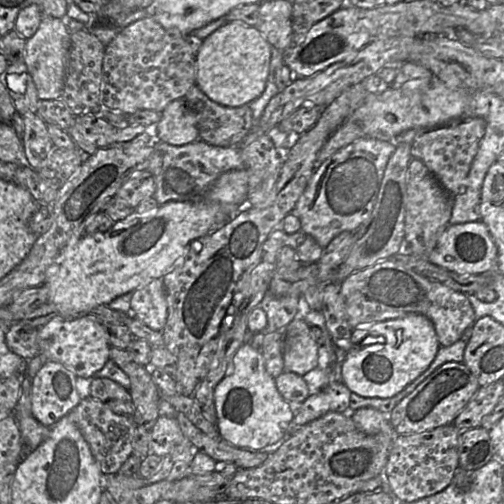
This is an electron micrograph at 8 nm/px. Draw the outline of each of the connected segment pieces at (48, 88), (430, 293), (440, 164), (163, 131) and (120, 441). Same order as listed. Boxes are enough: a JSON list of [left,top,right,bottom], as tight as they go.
[[24,15,71,100],[339,258,476,347],[411,118,486,196],[155,99,198,146],[67,396,136,475]]

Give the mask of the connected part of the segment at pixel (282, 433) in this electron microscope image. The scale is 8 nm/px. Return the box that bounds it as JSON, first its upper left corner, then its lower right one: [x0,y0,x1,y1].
[215,342,294,452]

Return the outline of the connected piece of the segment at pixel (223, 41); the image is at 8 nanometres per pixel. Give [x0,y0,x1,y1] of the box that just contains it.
[195,21,272,107]

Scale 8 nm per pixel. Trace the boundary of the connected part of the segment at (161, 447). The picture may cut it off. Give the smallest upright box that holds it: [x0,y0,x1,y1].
[149,416,186,457]

